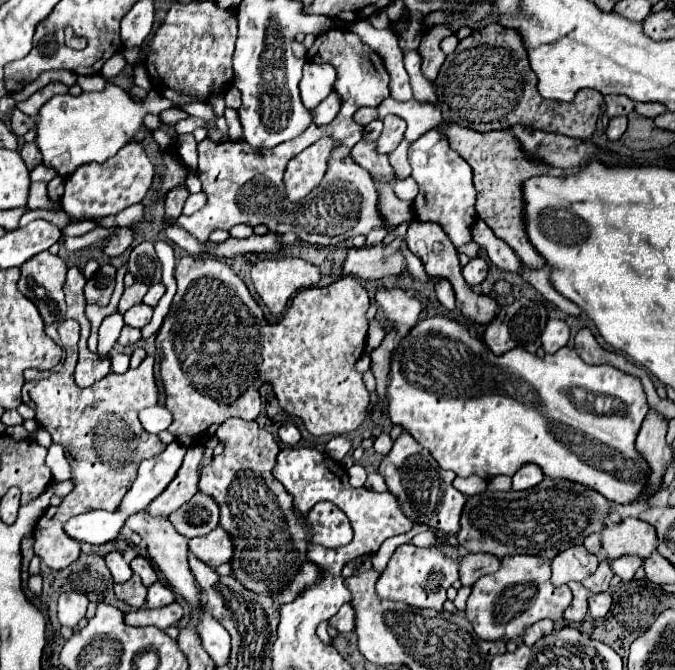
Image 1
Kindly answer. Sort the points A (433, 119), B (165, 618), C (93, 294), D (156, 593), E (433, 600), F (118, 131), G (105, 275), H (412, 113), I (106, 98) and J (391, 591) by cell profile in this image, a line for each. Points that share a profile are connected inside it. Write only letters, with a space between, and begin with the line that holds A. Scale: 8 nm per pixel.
A H
B
C G
D
E J
F I

